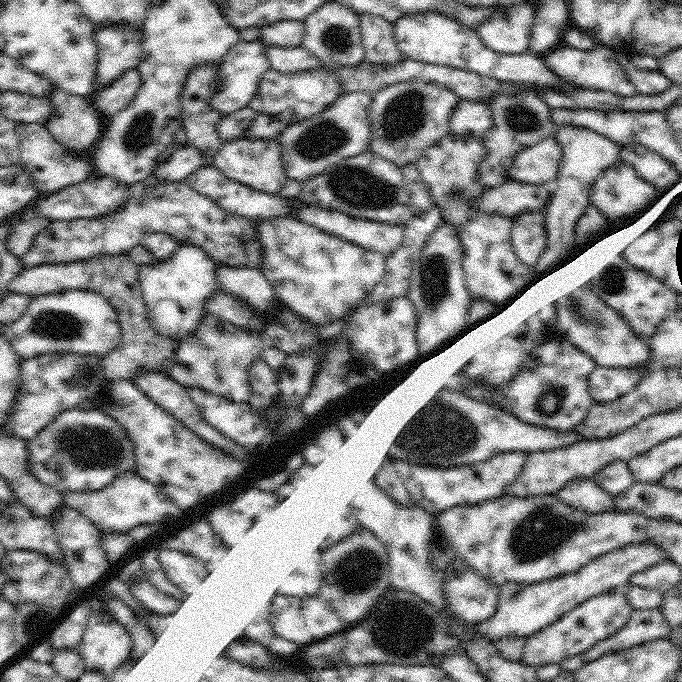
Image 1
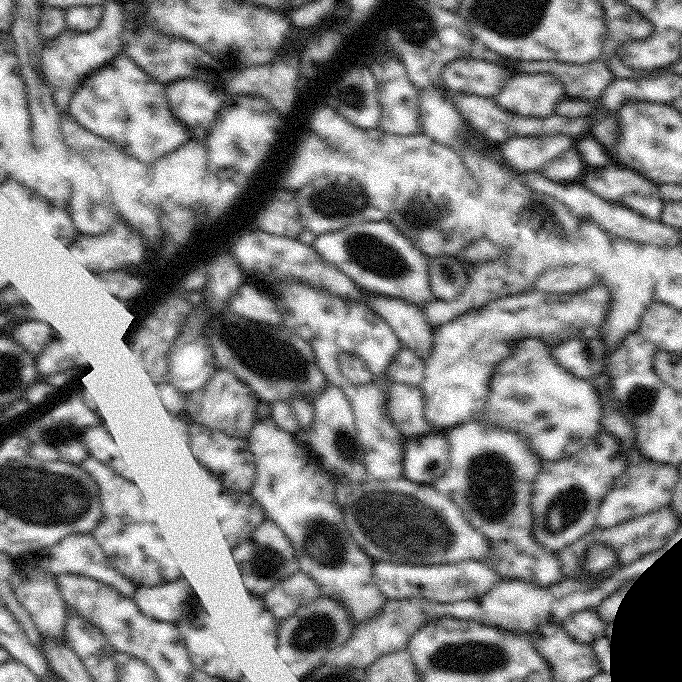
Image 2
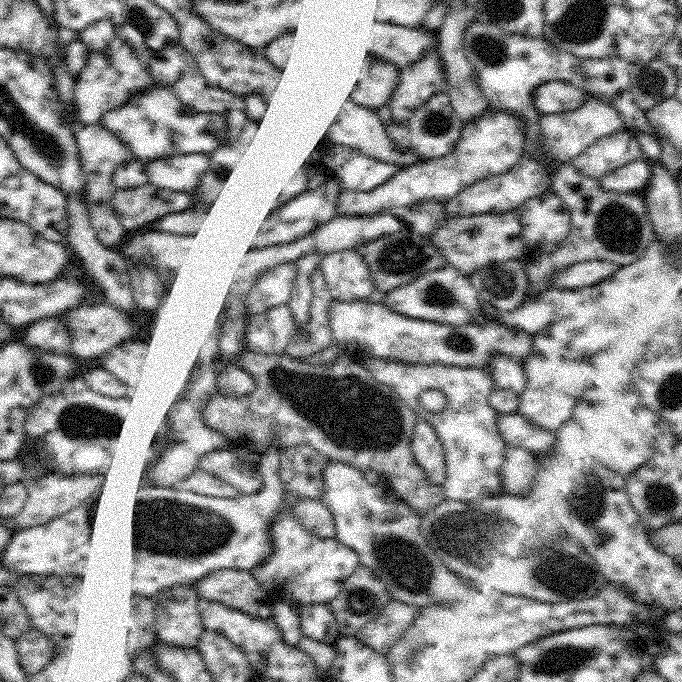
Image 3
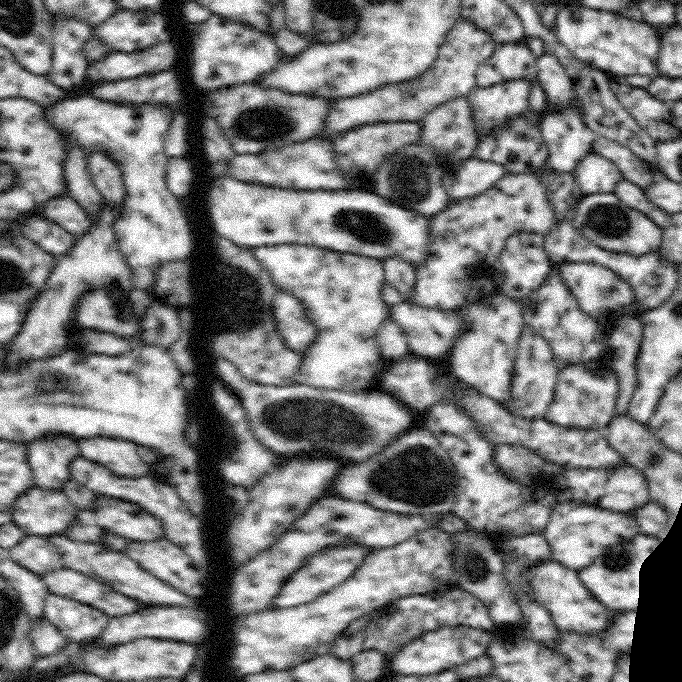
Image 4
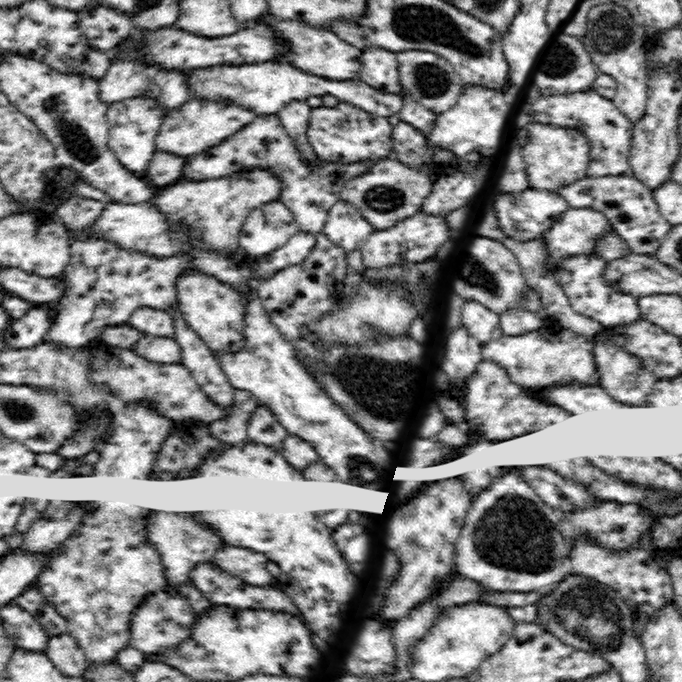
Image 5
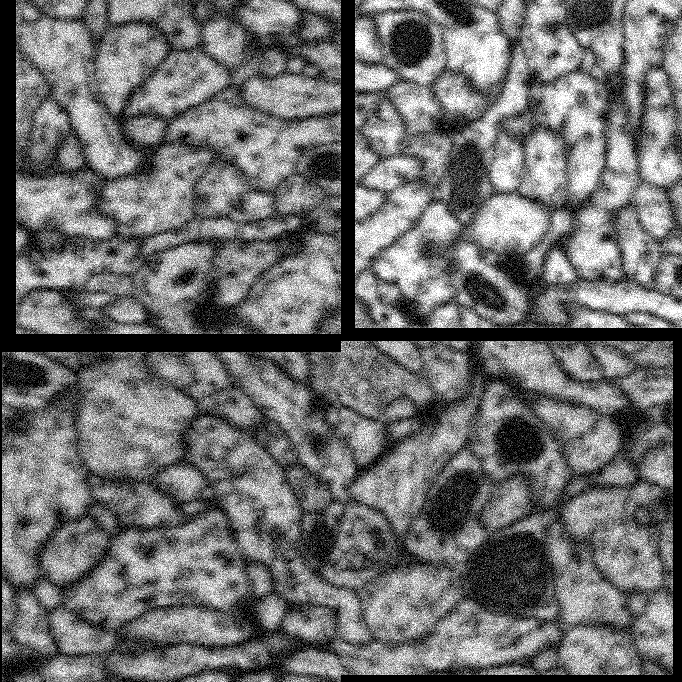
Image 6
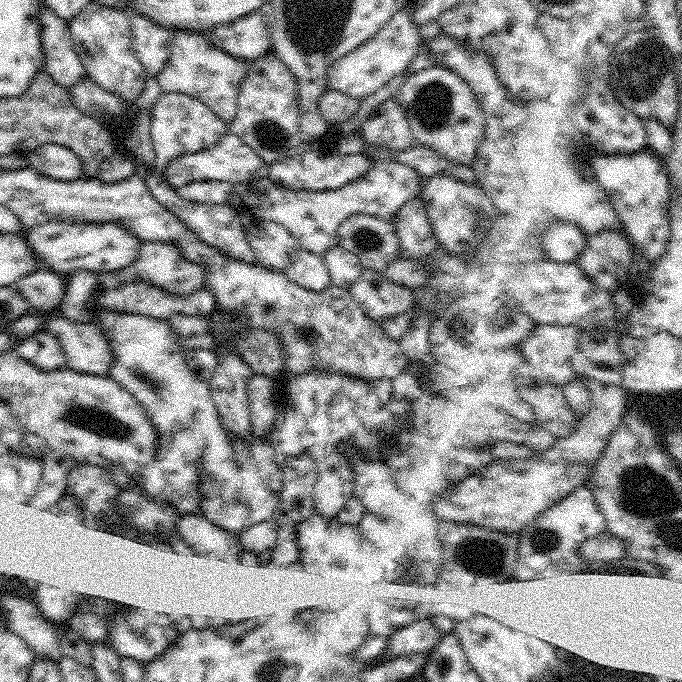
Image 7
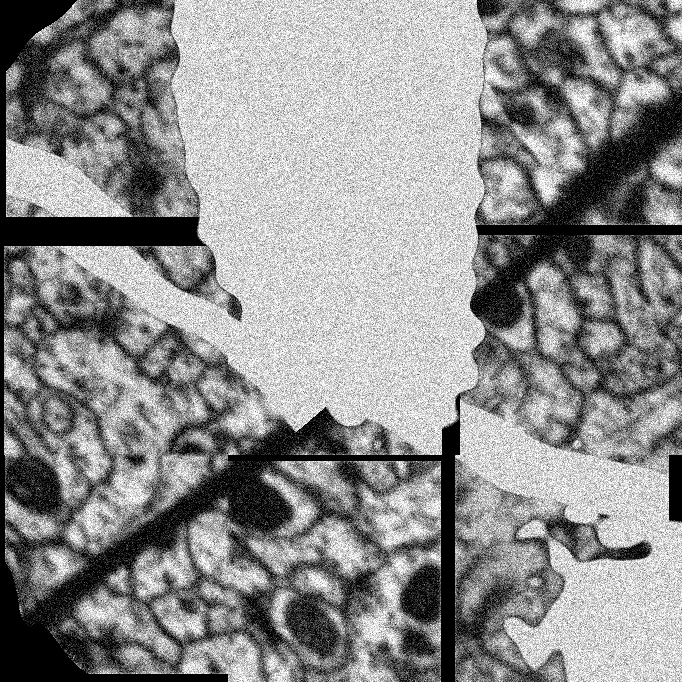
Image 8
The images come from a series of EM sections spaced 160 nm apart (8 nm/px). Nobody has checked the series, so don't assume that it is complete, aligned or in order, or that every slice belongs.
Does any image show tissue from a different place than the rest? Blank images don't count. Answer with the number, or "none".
none

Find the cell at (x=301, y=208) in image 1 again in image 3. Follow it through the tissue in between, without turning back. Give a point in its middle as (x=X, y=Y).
(x=509, y=374)

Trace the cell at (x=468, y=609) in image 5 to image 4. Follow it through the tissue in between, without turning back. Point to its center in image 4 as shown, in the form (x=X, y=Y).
(x=330, y=567)

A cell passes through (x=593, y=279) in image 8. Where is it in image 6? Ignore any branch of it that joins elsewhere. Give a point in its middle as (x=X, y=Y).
(x=507, y=167)

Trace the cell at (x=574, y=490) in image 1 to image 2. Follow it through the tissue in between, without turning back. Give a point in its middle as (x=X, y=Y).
(x=569, y=662)

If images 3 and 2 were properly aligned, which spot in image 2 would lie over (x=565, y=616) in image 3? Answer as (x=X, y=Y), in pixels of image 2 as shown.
(x=450, y=618)

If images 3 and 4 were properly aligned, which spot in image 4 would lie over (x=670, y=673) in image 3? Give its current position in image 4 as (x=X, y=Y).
(x=510, y=579)

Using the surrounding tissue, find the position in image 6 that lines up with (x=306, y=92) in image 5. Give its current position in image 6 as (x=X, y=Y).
(x=284, y=58)

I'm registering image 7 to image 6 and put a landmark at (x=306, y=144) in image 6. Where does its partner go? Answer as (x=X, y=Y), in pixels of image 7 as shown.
(x=348, y=215)

